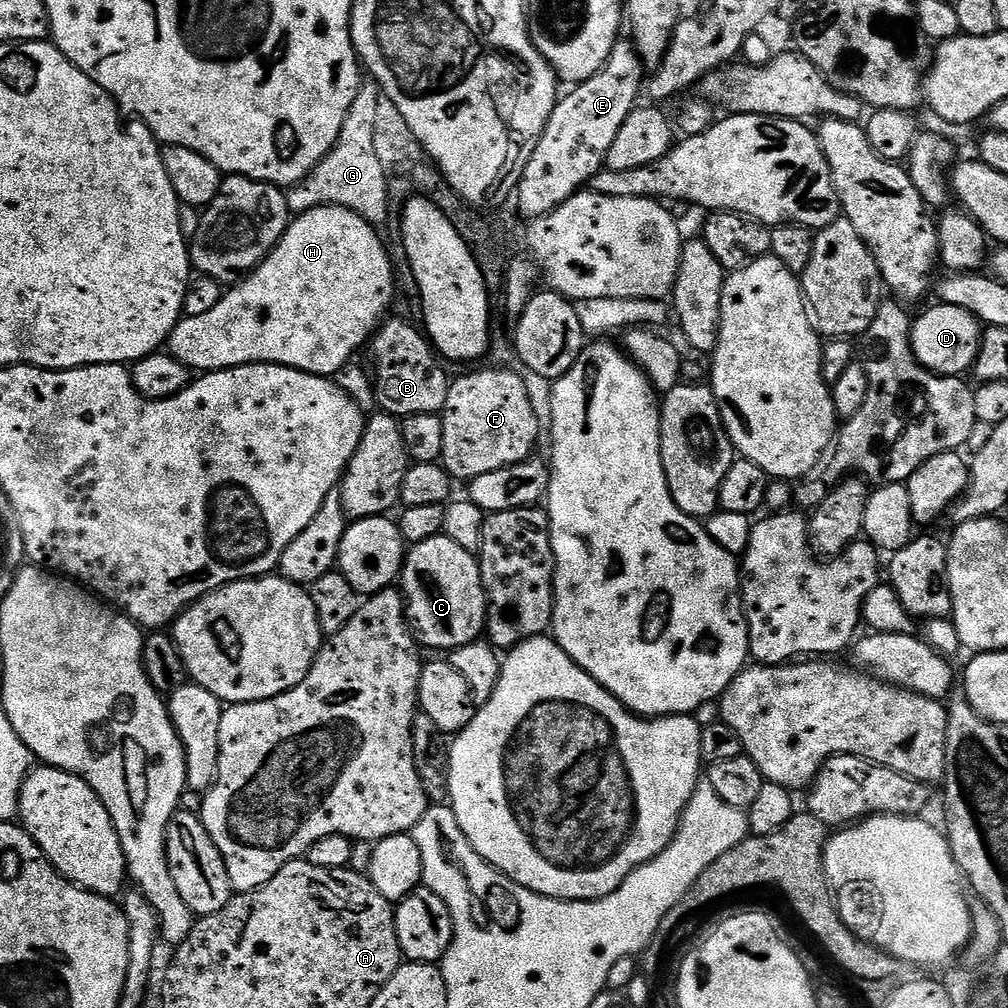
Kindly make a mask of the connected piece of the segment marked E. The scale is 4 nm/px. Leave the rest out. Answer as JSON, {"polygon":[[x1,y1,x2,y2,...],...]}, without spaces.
{"polygon":[[631,39,617,40,606,66,594,78,575,85,557,99,546,122,526,170,522,170,520,184,514,193,514,204,529,221,550,214,562,202,581,191,605,167,610,146,618,138,618,130,626,118,638,107,646,69]]}

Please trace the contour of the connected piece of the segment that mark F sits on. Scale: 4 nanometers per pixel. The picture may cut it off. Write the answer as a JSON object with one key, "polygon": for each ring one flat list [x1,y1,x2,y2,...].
{"polygon":[[488,368,485,372,472,372,469,376,460,376,448,385,446,402,442,413,444,421,444,455,442,467,453,481,470,482,475,476,490,474,494,470,509,468,529,459,536,448,536,439,540,436,540,420,536,417,536,408,532,405,532,396,528,393,528,384,516,372,507,372,504,368]]}

